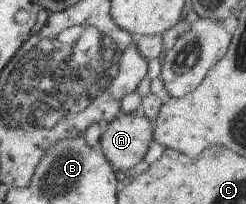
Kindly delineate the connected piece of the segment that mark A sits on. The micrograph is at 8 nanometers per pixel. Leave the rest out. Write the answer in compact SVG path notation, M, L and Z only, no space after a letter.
M135 111L120 113L119 117L113 118L109 123L103 123L100 140L97 145L111 164L112 170L128 172L133 165L137 165L143 159L152 139L153 125L145 116L140 116Z

